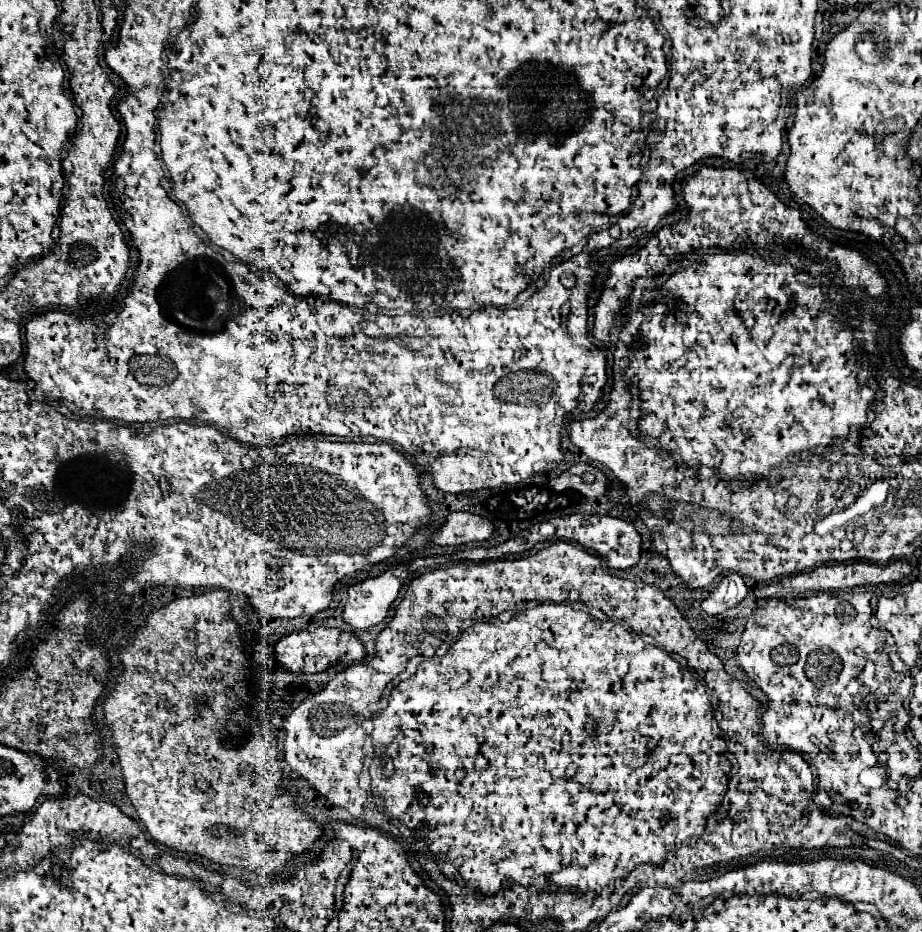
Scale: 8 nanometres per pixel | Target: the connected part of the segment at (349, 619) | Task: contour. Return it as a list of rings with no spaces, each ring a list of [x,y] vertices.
[[[386,570],[380,576],[350,586],[342,620],[354,630],[366,630],[380,624],[388,616],[390,604],[398,598],[406,576],[406,572],[396,576],[394,570]]]

